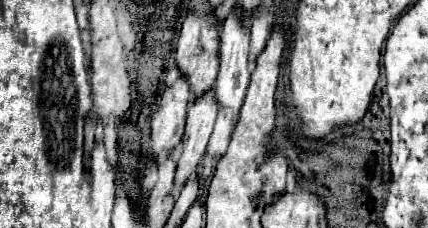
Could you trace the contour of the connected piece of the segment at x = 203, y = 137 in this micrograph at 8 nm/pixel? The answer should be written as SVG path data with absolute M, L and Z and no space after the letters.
M213 91L205 93L205 97L195 99L195 103L187 109L187 125L185 125L185 135L179 147L173 195L179 193L181 187L189 181L189 177L197 171L197 165L211 137L215 117L217 117L217 101L213 97Z

